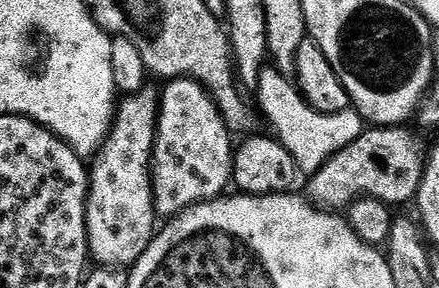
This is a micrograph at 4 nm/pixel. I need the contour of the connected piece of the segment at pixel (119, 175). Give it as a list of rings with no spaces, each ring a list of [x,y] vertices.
[[[147,86],[135,96],[122,96],[114,113],[114,126],[102,149],[94,155],[89,165],[90,193],[86,203],[86,237],[90,256],[95,265],[104,268],[129,269],[148,250],[156,235],[154,220],[154,178],[152,161],[154,159],[154,135],[158,129],[157,91]]]

